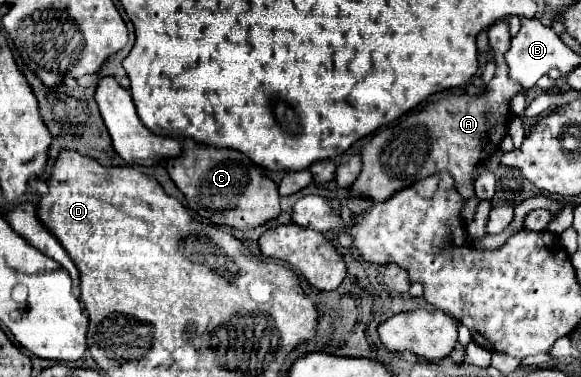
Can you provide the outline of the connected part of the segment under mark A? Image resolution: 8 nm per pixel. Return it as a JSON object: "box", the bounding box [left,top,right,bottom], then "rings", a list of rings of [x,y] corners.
{"box":[352,19,526,201],"rings":[[[504,19],[488,27],[488,41],[496,59],[496,73],[486,89],[480,95],[460,95],[454,99],[454,103],[450,97],[438,103],[428,103],[424,109],[408,111],[388,127],[374,133],[362,147],[364,167],[352,185],[354,195],[368,195],[374,201],[382,201],[388,199],[394,191],[416,183],[418,179],[438,171],[450,171],[458,193],[464,199],[474,197],[472,171],[500,149],[498,145],[508,133],[512,97],[518,93],[526,95],[526,89],[520,83],[514,83],[508,75],[508,63],[504,55],[510,49],[510,33]]]}

